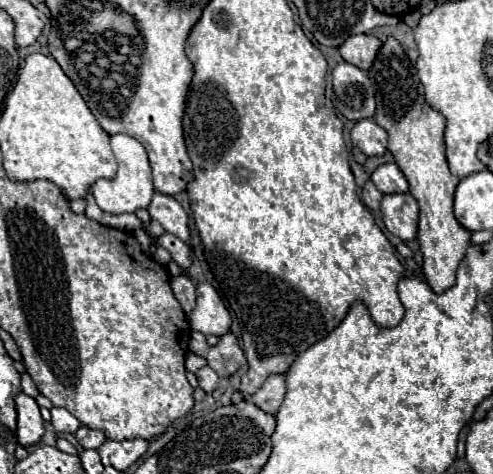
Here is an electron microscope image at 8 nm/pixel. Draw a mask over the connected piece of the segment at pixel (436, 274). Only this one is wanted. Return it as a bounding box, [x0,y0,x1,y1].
[369,35,471,293]

